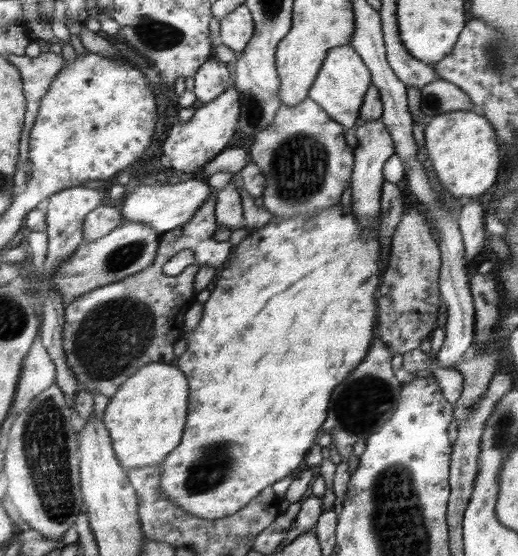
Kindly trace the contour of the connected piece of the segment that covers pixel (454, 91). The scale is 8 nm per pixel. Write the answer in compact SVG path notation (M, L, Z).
M439 79L429 82L425 88L421 88L420 109L423 114L433 119L438 114L453 111L471 110L477 111L473 101L465 91L456 84Z

